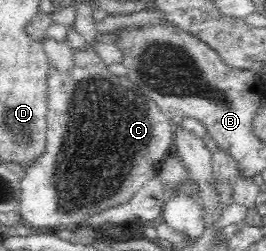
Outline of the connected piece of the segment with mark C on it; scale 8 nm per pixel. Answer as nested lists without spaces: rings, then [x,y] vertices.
[[[85,40],[85,47],[81,49],[71,49],[73,52],[73,64],[67,71],[57,69],[49,61],[49,69],[47,69],[47,113],[45,113],[45,152],[29,167],[25,168],[22,178],[22,192],[18,205],[18,215],[20,215],[21,223],[30,227],[57,227],[61,225],[64,228],[69,225],[83,225],[92,215],[102,212],[104,209],[109,209],[113,206],[118,206],[128,201],[143,187],[146,181],[149,181],[155,175],[160,173],[163,160],[167,154],[173,150],[174,130],[175,126],[170,119],[162,112],[160,107],[146,93],[140,90],[138,85],[135,85],[128,76],[117,76],[112,74],[108,65],[103,62],[99,54],[95,52],[94,47]]]

